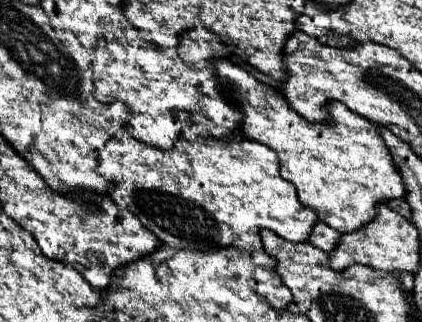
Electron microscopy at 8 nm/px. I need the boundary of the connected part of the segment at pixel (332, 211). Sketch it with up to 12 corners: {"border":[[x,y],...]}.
{"border":[[218,59],[242,129],[280,159],[302,205],[340,233],[406,185],[346,105],[310,123]]}

